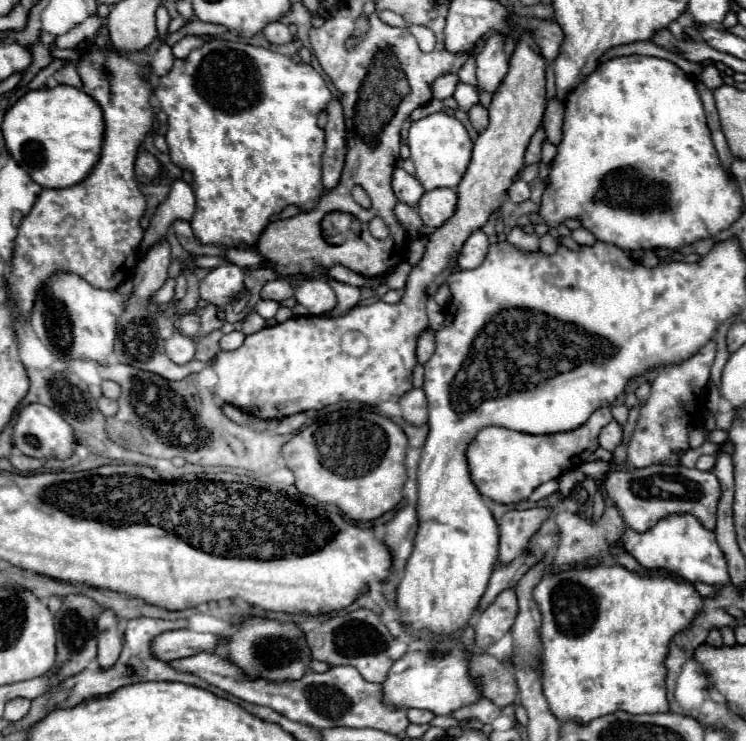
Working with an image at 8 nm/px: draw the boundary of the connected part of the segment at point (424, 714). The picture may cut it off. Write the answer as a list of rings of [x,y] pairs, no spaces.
[[[413,708],[413,710],[407,710],[407,718],[413,724],[429,724],[435,718],[435,714],[429,710],[415,710]]]

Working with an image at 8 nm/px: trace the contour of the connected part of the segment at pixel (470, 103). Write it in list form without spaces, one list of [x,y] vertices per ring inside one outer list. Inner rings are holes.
[[[463,82],[457,84],[453,98],[457,100],[459,110],[463,110],[463,112],[469,112],[475,104],[479,104],[479,94],[477,94],[477,90],[475,90],[473,86],[469,86],[469,84],[463,84]]]

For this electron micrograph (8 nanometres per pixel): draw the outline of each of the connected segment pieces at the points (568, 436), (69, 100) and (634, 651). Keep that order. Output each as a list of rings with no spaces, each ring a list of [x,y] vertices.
[[[599,408],[583,426],[571,432],[533,436],[497,426],[483,428],[467,446],[471,480],[481,496],[491,498],[499,504],[517,504],[521,500],[527,500],[541,484],[559,478],[563,472],[573,468],[573,458],[581,456],[585,450],[595,450],[599,446],[597,436],[601,428],[607,426],[611,420],[611,408]]]
[[[73,86],[27,92],[11,106],[3,120],[5,146],[11,158],[43,188],[67,188],[79,184],[93,168],[101,152],[103,116],[91,96]]]
[[[597,564],[545,576],[533,588],[533,600],[541,612],[541,686],[549,710],[561,724],[571,720],[589,724],[591,720],[617,710],[625,710],[629,714],[669,712],[665,684],[665,660],[669,654],[669,644],[675,634],[687,630],[695,616],[703,612],[703,598],[691,582],[673,578],[665,572],[643,576],[617,564]]]

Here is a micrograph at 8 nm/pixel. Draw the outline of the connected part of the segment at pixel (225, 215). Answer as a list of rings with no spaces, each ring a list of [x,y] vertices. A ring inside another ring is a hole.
[[[211,40],[211,42],[195,48],[185,60],[175,60],[171,72],[167,76],[159,78],[159,84],[155,86],[155,96],[157,96],[163,112],[169,118],[169,122],[167,122],[169,128],[167,128],[165,140],[169,146],[171,160],[179,168],[193,172],[191,186],[193,186],[193,192],[197,198],[197,210],[195,210],[195,216],[191,220],[191,228],[195,232],[195,238],[201,244],[239,246],[243,242],[249,248],[255,248],[255,244],[257,244],[261,232],[267,228],[271,216],[279,214],[289,204],[295,204],[303,212],[307,212],[309,208],[313,208],[313,204],[323,194],[323,188],[321,188],[321,154],[325,150],[325,134],[321,128],[317,128],[317,114],[331,100],[331,92],[329,92],[325,80],[319,76],[319,72],[313,66],[295,64],[295,62],[291,62],[291,58],[277,54],[277,52],[271,52],[271,50],[265,50],[265,48],[257,48],[257,46],[249,46],[249,44],[241,44],[241,42]]]

